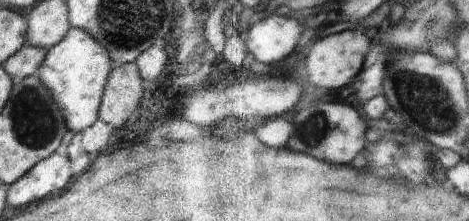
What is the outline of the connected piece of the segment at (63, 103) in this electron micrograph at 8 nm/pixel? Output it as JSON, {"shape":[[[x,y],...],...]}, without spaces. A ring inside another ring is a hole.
{"shape":[[[72,26],[62,41],[48,49],[42,67],[34,76],[51,90],[56,103],[65,111],[69,129],[82,131],[98,119],[98,107],[102,107],[100,99],[103,99],[113,67],[114,62],[106,47],[87,30]]]}

